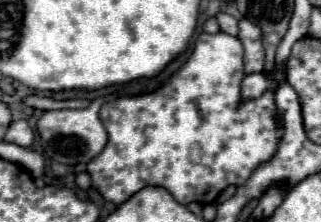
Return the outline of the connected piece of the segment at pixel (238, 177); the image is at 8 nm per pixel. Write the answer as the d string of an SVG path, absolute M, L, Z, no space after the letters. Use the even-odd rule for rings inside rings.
M221 31L215 35L201 33L187 61L157 91L135 97L119 97L111 103L105 103L99 111L99 117L107 129L109 141L107 147L87 163L93 189L97 189L105 201L119 205L145 185L161 185L183 205L193 201L207 205L215 203L225 187L245 185L251 173L263 163L271 161L275 155L283 137L283 119L277 111L273 89L267 89L259 99L255 99L255 105L239 105L239 87L243 77L241 41ZM193 145L199 145L203 151L199 163L195 163L189 155Z

